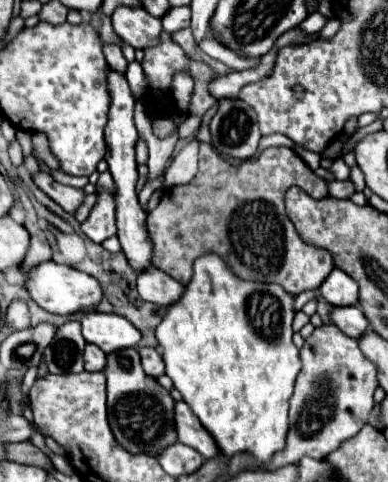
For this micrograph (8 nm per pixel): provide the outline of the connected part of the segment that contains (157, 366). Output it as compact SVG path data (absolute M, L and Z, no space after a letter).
M142 347L140 357L142 357L142 367L150 377L160 377L164 373L164 361L154 347Z

